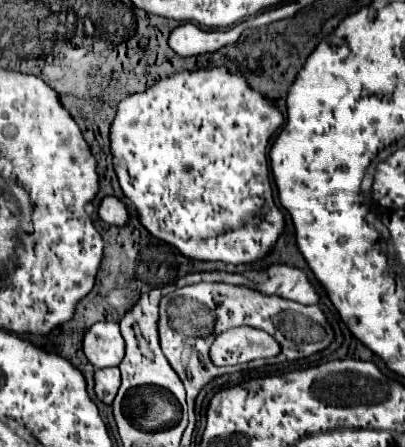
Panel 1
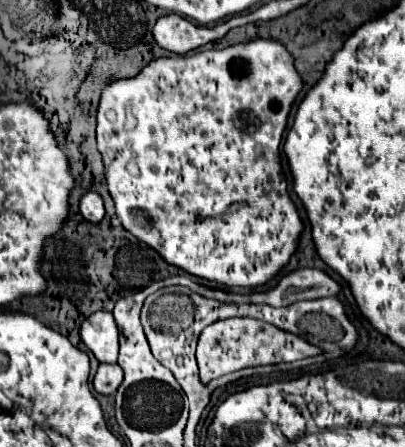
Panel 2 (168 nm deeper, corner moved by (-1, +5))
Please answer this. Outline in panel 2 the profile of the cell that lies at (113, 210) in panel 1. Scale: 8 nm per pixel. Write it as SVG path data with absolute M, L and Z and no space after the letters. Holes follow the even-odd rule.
M84 193L80 203L78 203L78 211L82 213L82 217L90 223L98 223L104 217L104 203L102 197L98 193Z

